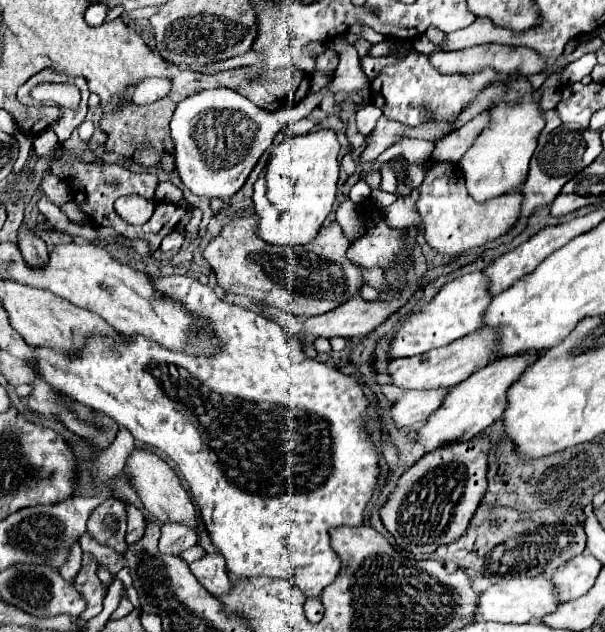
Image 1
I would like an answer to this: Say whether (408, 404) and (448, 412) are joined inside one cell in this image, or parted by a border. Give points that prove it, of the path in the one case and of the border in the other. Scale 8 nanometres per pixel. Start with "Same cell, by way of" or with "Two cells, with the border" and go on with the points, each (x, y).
Two cells, with the border (414, 434), (444, 403), (445, 397), (451, 389)

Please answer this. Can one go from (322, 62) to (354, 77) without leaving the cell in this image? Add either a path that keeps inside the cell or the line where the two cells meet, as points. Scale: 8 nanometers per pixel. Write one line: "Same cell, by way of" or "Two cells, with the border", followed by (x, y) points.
Two cells, with the border (329, 47), (331, 49), (334, 49), (339, 54), (339, 64), (335, 71), (335, 77), (332, 78)

